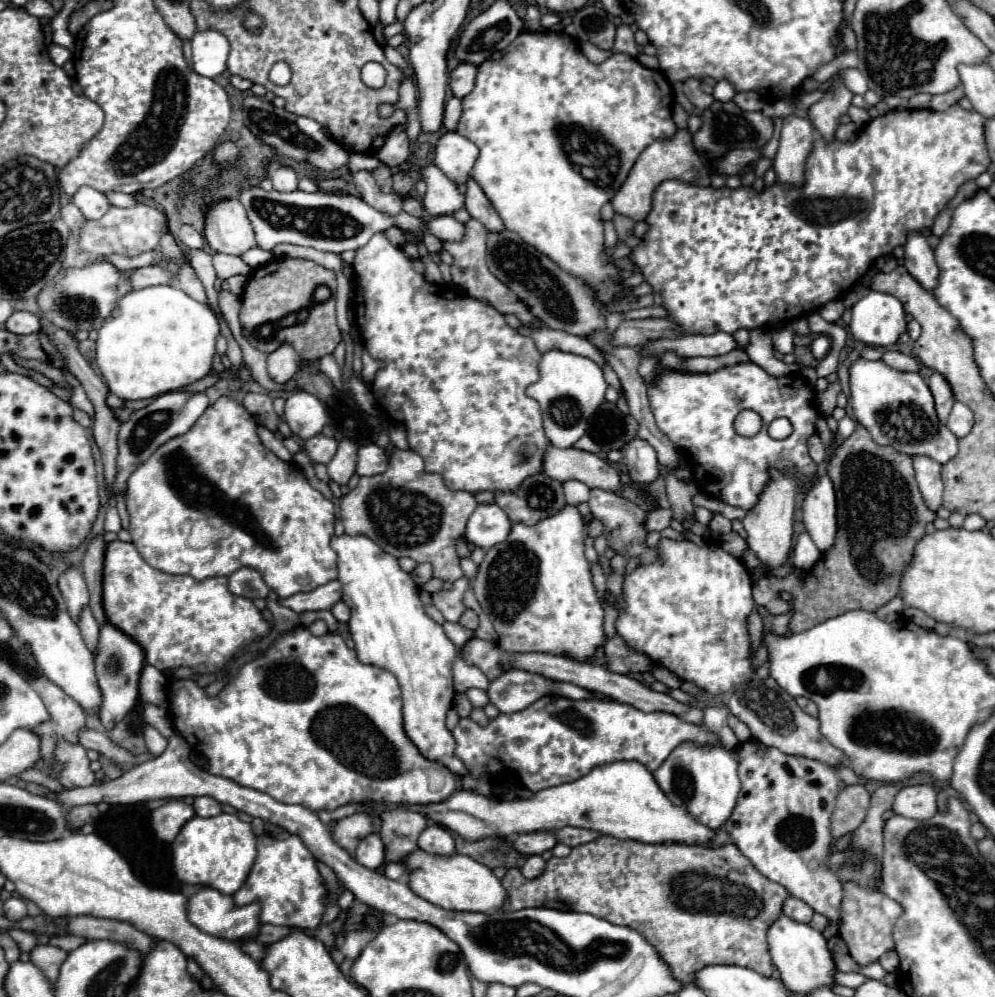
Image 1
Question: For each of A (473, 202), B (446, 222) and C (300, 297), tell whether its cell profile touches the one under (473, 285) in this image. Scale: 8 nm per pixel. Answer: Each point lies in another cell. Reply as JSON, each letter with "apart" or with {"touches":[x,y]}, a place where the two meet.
{"A":{"touches":[480,223]},"B":{"touches":[459,239]},"C":"apart"}

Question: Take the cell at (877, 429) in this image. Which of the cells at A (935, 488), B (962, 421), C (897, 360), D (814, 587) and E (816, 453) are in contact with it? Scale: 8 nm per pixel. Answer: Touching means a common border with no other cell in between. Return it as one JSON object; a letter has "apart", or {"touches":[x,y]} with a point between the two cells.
{"A":{"touches":[928,456]},"B":{"touches":[951,431]},"C":{"touches":[898,369]},"D":{"touches":[883,444]},"E":"apart"}

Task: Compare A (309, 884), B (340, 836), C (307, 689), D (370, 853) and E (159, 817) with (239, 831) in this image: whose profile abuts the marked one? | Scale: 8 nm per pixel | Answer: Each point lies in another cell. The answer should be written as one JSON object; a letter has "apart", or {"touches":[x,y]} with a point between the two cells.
{"A":{"touches":[250,868]},"B":"apart","C":"apart","D":"apart","E":{"touches":[180,829]}}

